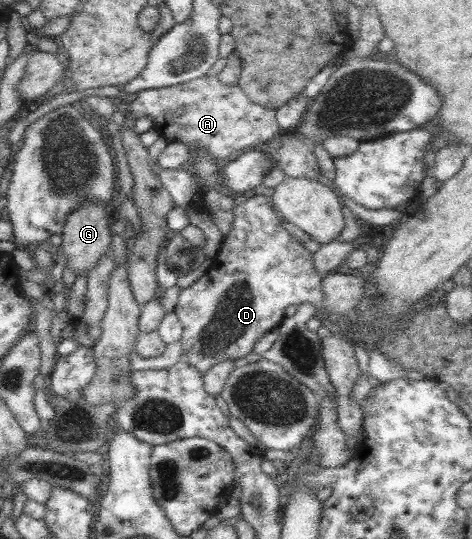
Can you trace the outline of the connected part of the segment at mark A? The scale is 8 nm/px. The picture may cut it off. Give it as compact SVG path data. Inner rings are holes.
M204 75L182 84L171 87L162 87L137 92L135 100L130 103L130 121L135 121L142 116L150 116L152 118L152 130L157 132L159 136L163 136L169 142L182 142L188 146L199 146L203 150L207 150L213 158L217 158L218 162L223 166L227 162L234 160L241 155L244 148L250 146L264 145L270 139L274 139L283 133L280 130L276 120L276 109L264 108L254 104L246 93L238 84L225 85L220 82L216 76Z

